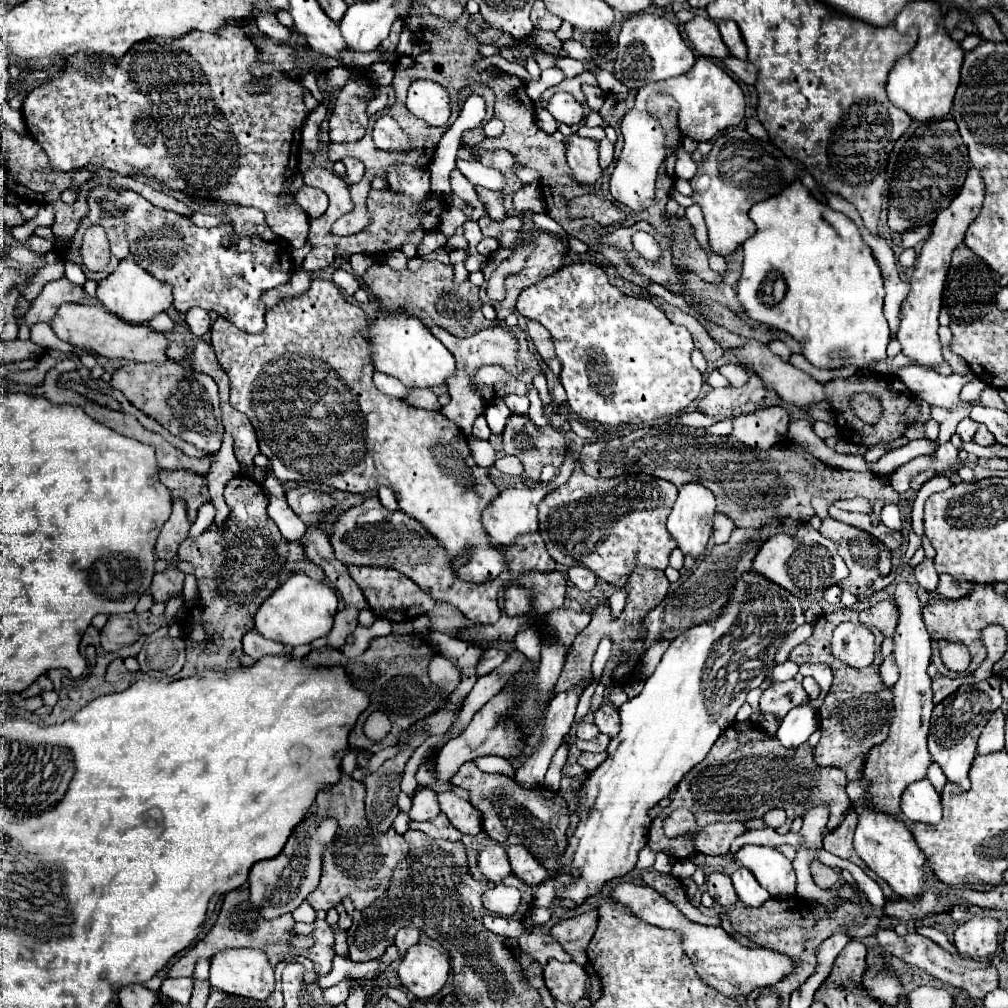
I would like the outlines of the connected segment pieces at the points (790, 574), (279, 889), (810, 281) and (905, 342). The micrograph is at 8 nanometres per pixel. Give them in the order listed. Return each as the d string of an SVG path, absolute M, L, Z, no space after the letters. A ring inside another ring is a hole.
M800 524L796 534L780 532L770 536L760 546L752 568L754 572L780 584L784 590L798 596L806 604L820 602L824 598L826 588L842 582L848 576L848 568L838 552L838 544L816 532L810 524Z
M312 810L290 834L286 846L278 854L278 858L256 862L250 868L250 898L256 906L260 906L264 918L276 918L286 912L294 912L306 896L318 886L320 870L322 870L322 852L330 844L338 830L338 822L334 818L326 818L322 822L316 820L316 812Z
M794 182L790 188L782 190L782 194L754 204L750 208L750 218L756 224L756 232L742 244L744 262L738 280L738 300L746 314L752 320L788 332L804 348L802 356L816 368L854 368L856 372L870 372L870 364L886 360L890 330L882 314L882 276L872 250L860 238L856 224L848 216L820 204L802 182ZM776 278L786 284L780 302L774 300L772 290ZM834 360L840 360L840 366L832 366Z
M970 168L970 174L968 174L960 194L934 220L932 234L924 242L924 246L920 250L920 256L914 264L914 272L912 272L912 278L910 278L910 294L902 302L900 328L898 328L896 338L902 346L902 354L906 358L910 358L912 364L916 364L920 368L930 370L930 368L942 364L942 360L944 360L942 358L942 344L940 344L940 338L938 338L938 314L940 314L940 308L942 308L944 280L946 280L946 272L950 268L952 250L964 240L964 232L966 232L968 224L978 216L978 212L982 208L982 200L984 200L982 192L984 192L982 178L980 178L976 168Z

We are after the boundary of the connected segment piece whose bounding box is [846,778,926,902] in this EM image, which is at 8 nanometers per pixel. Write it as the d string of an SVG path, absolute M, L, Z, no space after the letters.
M854 780L846 788L848 796L852 802L856 802L856 812L858 812L858 826L854 834L854 850L856 854L866 862L866 866L876 872L892 890L898 898L908 900L908 902L918 902L922 892L926 890L926 876L924 876L924 864L926 856L918 848L912 832L902 820L896 820L892 816L872 812L866 804L862 804L864 798L864 780Z

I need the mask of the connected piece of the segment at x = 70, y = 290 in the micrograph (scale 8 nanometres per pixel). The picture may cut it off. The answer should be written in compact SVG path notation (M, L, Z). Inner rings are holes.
M66 278L48 282L42 288L42 292L38 294L38 298L30 302L32 306L26 310L26 314L24 314L26 326L32 328L38 322L50 324L54 318L54 312L58 310L58 306L62 302L84 302L84 298L86 298L84 288L70 284Z

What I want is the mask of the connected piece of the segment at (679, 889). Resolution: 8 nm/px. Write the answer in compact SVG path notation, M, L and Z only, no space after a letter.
M646 872L644 876L646 886L654 888L658 894L666 896L666 900L670 900L688 920L704 924L704 926L720 926L720 918L710 918L710 916L702 916L686 898L684 886L680 880L676 880L670 874L658 874L658 872Z

